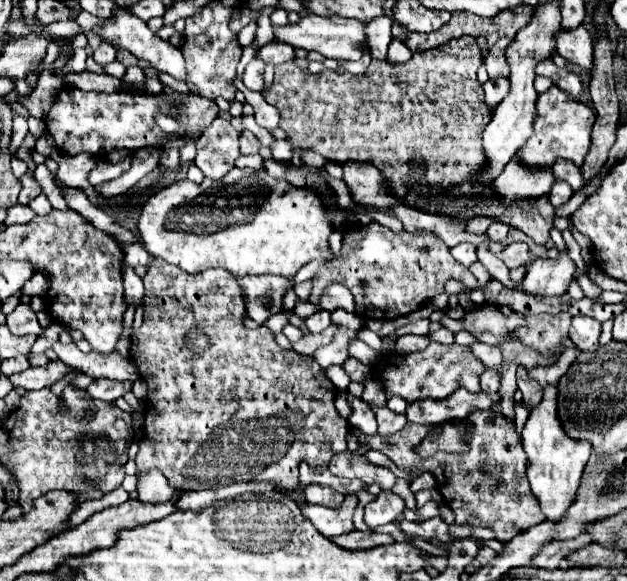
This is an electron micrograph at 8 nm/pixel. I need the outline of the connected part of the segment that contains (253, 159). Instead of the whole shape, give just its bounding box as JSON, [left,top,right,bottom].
[236,154,264,170]

